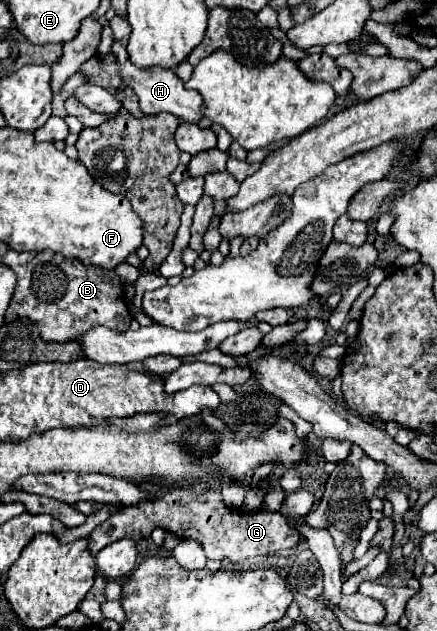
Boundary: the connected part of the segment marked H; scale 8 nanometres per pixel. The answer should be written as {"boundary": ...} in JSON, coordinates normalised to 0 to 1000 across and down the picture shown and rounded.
{"boundary":[[[263,25],[254,32],[254,44],[259,44],[259,57],[263,57],[263,67],[259,67],[259,82],[268,86],[268,101],[277,108],[277,120],[281,120],[281,130],[295,133],[309,149],[318,152],[318,165],[323,165],[323,174],[327,181],[364,181],[364,177],[387,177],[405,187],[414,187],[419,193],[455,193],[465,187],[465,158],[460,158],[460,149],[455,146],[442,146],[442,143],[428,143],[419,136],[419,130],[405,124],[405,117],[396,111],[373,111],[373,108],[309,108],[309,101],[300,101],[295,89],[291,89],[291,63],[295,63],[295,35],[286,25]]]}

